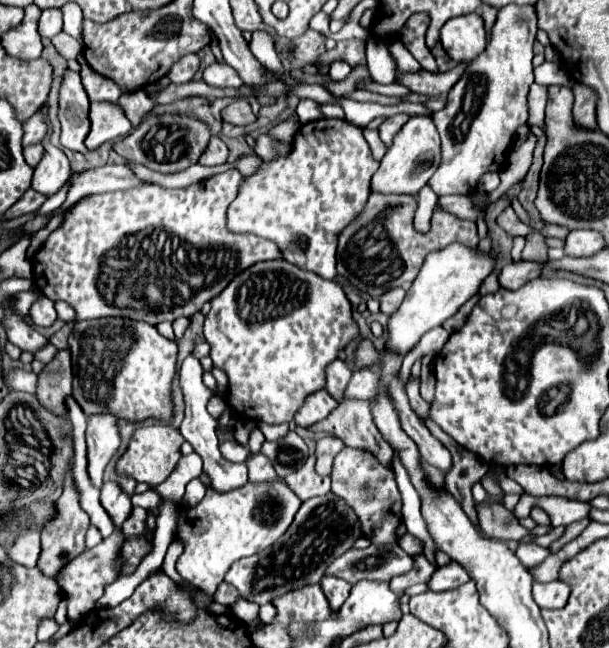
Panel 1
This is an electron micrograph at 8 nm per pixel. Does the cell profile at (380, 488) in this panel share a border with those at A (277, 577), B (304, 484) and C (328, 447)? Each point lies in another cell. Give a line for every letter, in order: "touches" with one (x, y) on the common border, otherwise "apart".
A: touches (350, 508)
B: touches (330, 482)
C: touches (333, 460)

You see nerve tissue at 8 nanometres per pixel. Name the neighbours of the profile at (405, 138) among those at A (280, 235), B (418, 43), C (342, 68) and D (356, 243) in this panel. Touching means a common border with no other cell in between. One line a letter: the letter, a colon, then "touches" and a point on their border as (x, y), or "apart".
A: touches (373, 174)
B: apart
C: apart
D: touches (393, 194)

